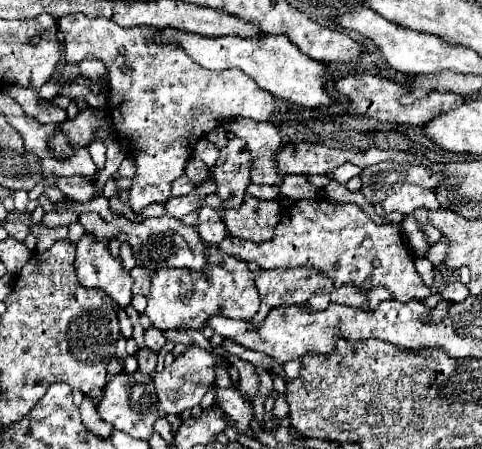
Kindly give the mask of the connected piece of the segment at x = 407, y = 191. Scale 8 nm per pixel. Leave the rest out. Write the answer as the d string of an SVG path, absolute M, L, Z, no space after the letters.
M404 184L398 192L382 202L382 208L386 212L400 212L406 216L416 208L440 208L440 202L436 198L436 192L414 184Z

